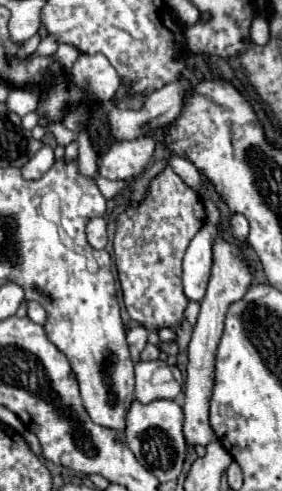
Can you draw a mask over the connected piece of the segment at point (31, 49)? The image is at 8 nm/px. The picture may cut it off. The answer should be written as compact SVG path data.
M37 33L31 39L29 39L19 47L17 54L20 57L29 56L33 54L36 51L40 41L41 36L39 33Z

